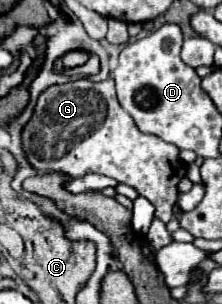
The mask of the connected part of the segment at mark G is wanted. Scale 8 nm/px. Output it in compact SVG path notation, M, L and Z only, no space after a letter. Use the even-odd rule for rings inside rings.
M83 77L77 81L63 83L63 85L47 87L35 103L33 117L21 131L21 145L23 145L29 165L37 171L61 173L69 177L79 177L85 173L107 175L119 183L133 187L141 197L149 199L155 207L157 219L161 219L163 223L169 223L173 219L173 203L179 197L177 183L185 175L185 165L177 157L179 149L171 143L165 143L163 139L155 135L141 133L135 127L135 121L131 119L131 115L117 101L113 77L109 77L107 81L99 81L99 83Z

